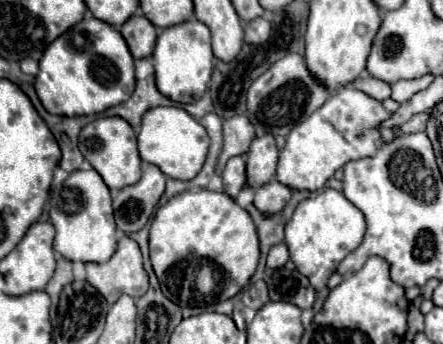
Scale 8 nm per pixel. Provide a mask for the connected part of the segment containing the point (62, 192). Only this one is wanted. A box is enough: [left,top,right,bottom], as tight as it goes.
[49,170,117,262]

